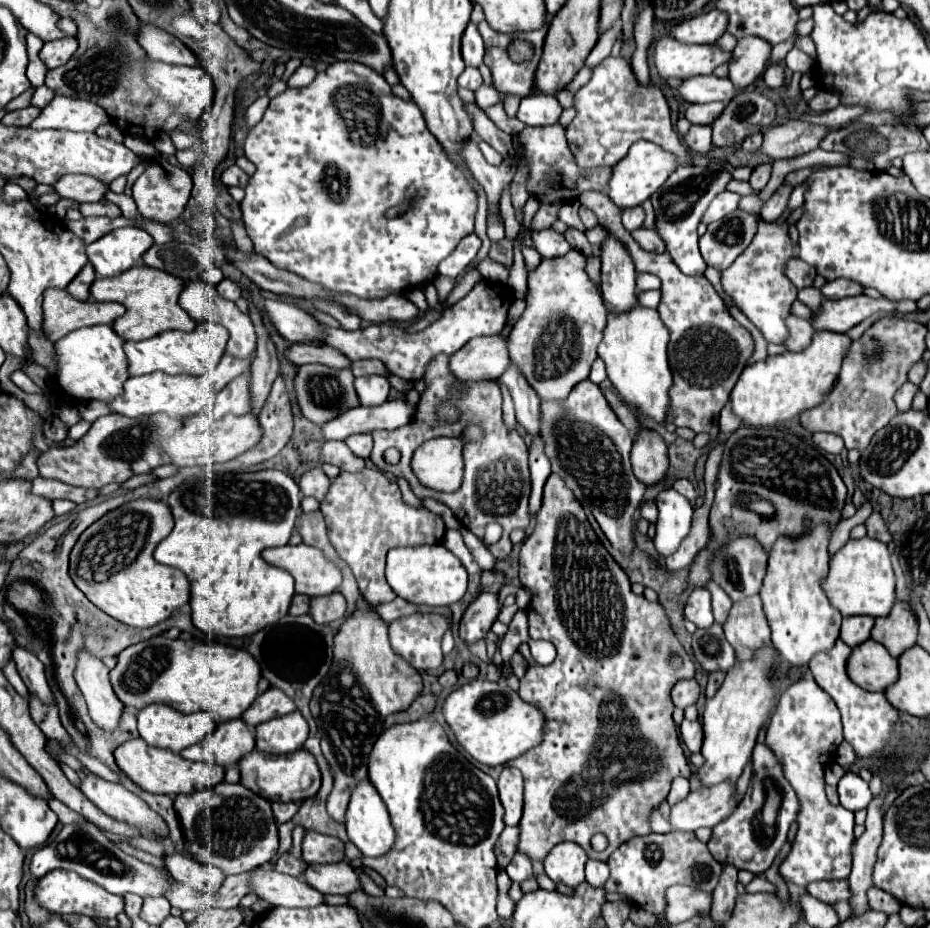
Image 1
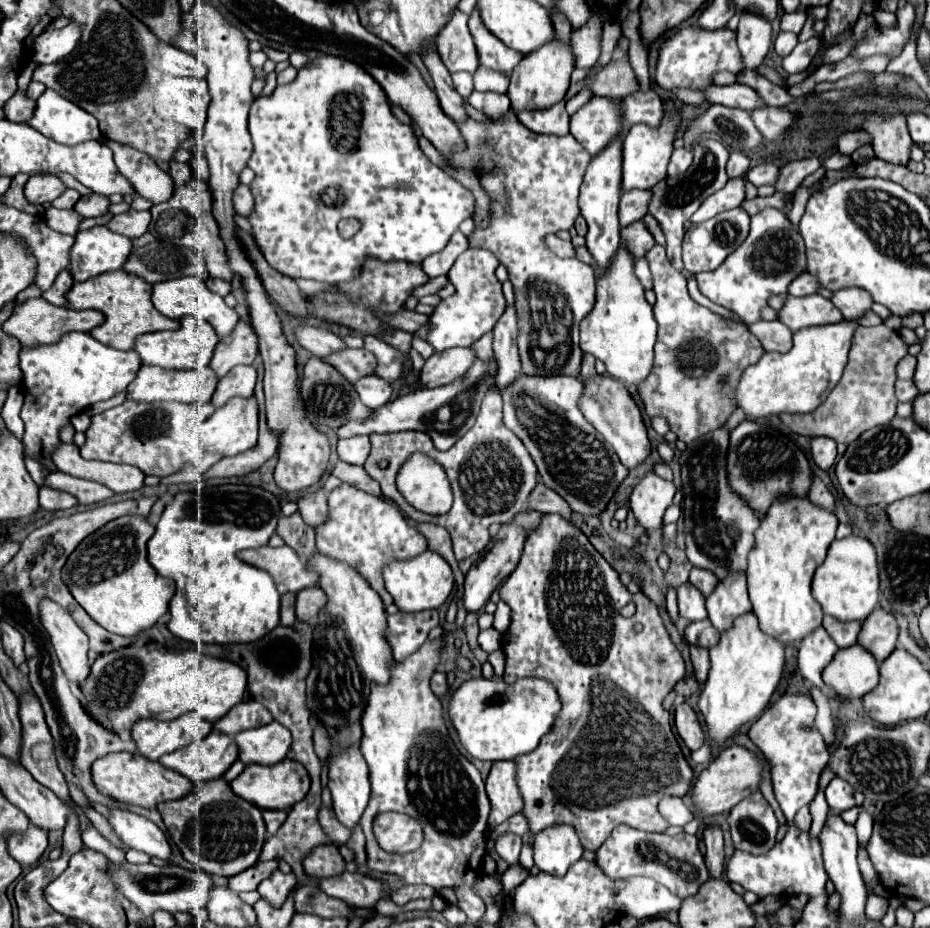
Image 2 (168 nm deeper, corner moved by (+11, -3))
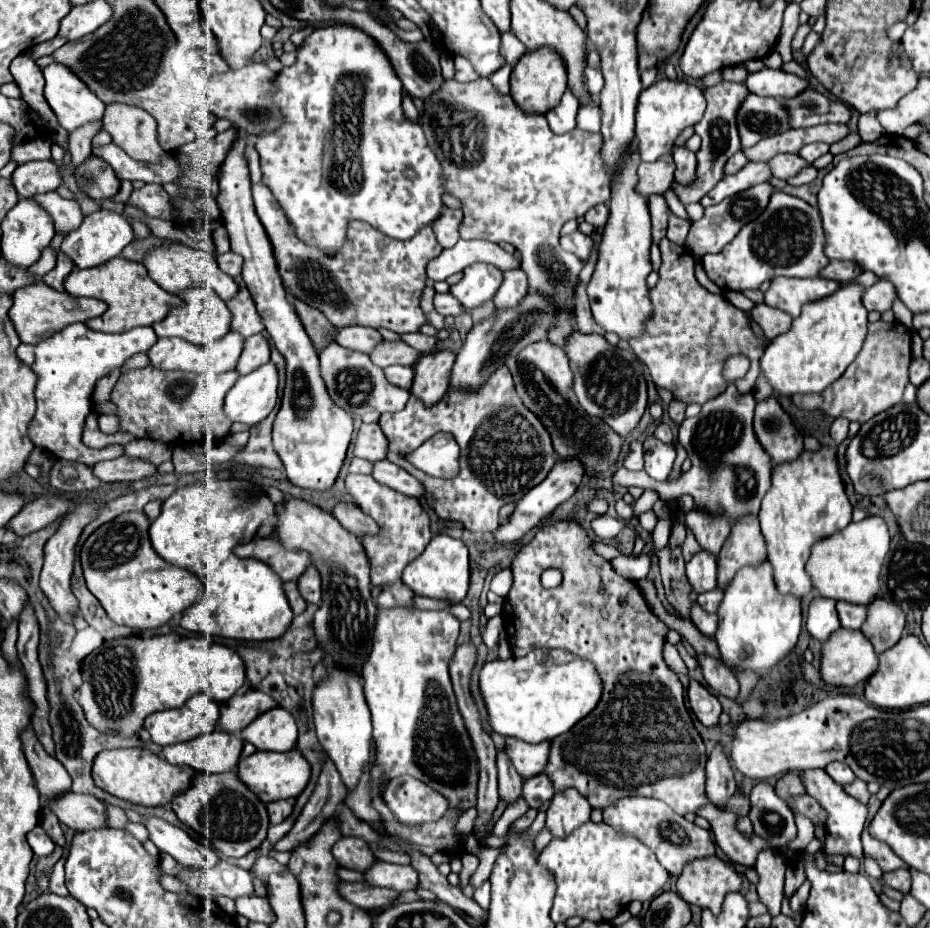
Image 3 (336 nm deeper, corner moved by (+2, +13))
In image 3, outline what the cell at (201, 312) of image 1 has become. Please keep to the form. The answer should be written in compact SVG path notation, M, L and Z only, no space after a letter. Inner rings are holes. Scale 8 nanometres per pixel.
M172 244L168 248L154 248L154 252L150 256L146 256L144 266L148 268L150 278L162 290L166 290L170 294L180 294L182 290L206 286L206 284L210 284L224 302L232 300L238 294L238 284L218 268L214 254L208 254L204 250L196 250L196 248L190 248L184 244Z

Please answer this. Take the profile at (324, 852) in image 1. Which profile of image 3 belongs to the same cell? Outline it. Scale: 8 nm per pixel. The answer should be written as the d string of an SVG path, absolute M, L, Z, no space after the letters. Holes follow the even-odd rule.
M342 836L334 844L332 854L340 866L360 872L364 872L374 862L370 846L362 838L354 838L354 836Z

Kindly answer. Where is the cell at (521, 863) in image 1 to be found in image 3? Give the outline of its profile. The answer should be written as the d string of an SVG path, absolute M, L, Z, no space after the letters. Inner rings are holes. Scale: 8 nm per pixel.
M498 752L498 782L500 782L500 800L506 802L506 806L510 806L512 802L516 802L522 796L522 778L518 776L518 772L514 772L514 766L510 764L508 756L502 752Z

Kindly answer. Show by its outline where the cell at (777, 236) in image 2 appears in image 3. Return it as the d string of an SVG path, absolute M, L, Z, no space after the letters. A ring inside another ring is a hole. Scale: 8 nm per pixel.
M776 192L756 220L746 224L722 252L706 254L702 264L708 278L722 290L756 290L762 282L774 278L772 266L786 266L786 274L814 278L818 268L824 268L830 262L822 252L822 242L824 232L818 210L796 196Z

